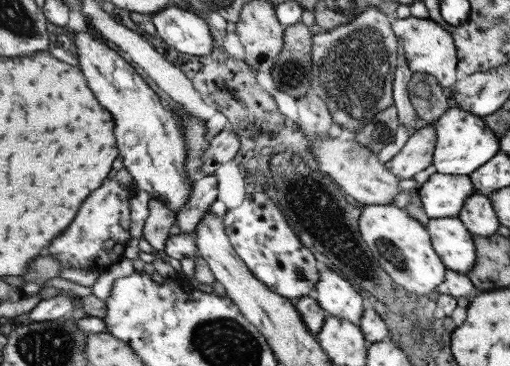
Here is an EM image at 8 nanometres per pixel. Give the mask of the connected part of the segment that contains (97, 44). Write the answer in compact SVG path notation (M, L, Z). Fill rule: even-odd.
M86 30L73 31L69 38L86 86L93 91L101 107L111 113L119 157L123 167L132 177L133 185L147 192L150 199L167 207L171 214L181 212L184 204L190 199L192 181L183 170L185 140L177 117L143 82L131 65L119 57L116 50L93 38Z

